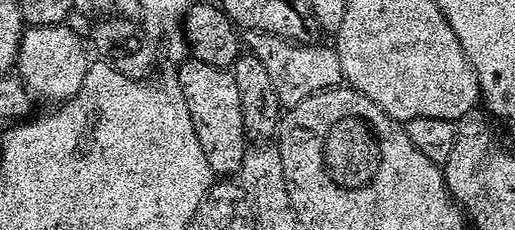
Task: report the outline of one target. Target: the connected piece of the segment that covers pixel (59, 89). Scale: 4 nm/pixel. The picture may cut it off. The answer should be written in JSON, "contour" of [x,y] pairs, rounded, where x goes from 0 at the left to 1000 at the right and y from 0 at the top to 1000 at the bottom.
{"contour":[[[128,113],[47,135],[33,265],[35,326],[74,430],[78,417],[83,435],[115,435],[113,443],[138,435],[157,391],[169,335],[173,257],[161,209],[167,209],[163,178],[144,157]]]}

